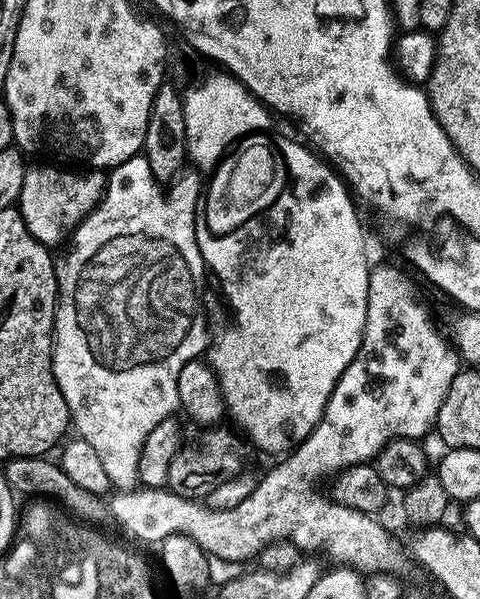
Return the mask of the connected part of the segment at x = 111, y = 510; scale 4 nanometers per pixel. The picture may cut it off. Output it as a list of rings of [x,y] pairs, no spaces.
[[[428,337],[428,341],[432,341],[432,349],[436,349],[436,361],[432,361],[432,373],[424,373],[424,369],[428,369],[428,361],[416,361],[416,365],[404,365],[404,369],[416,369],[416,373],[376,373],[376,369],[380,369],[376,361],[364,361],[364,357],[360,357],[360,361],[352,361],[350,367],[346,367],[346,371],[338,379],[330,395],[328,406],[324,409],[324,420],[318,422],[312,434],[281,460],[284,461],[281,465],[274,466],[265,477],[261,476],[257,480],[254,491],[250,491],[250,495],[246,495],[246,499],[242,499],[238,507],[212,509],[203,500],[183,497],[178,491],[167,487],[162,489],[137,487],[113,492],[106,501],[107,512],[130,536],[137,537],[140,541],[158,543],[166,539],[166,535],[182,533],[194,539],[198,547],[202,547],[204,552],[215,558],[217,562],[255,558],[271,541],[289,540],[302,551],[318,549],[324,545],[329,555],[336,560],[333,562],[351,567],[364,575],[399,574],[400,545],[376,522],[377,518],[348,509],[327,496],[316,497],[312,483],[314,479],[326,473],[334,475],[352,465],[371,462],[384,445],[395,438],[420,439],[423,433],[433,432],[438,411],[450,391],[450,383],[454,383],[458,372],[456,366],[458,353],[452,347],[440,349],[440,345],[436,345],[436,337]]]

